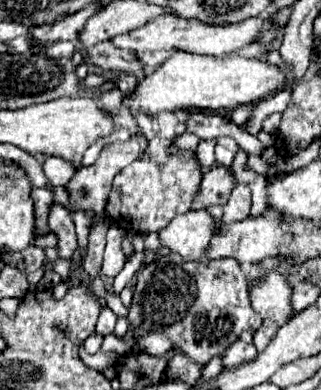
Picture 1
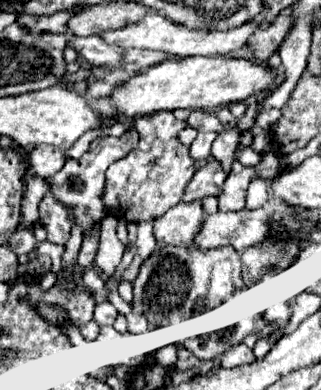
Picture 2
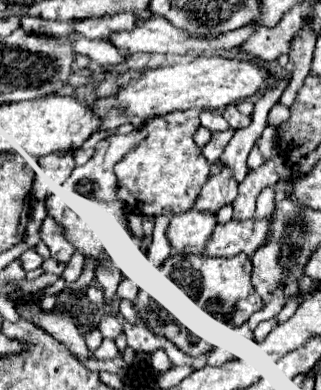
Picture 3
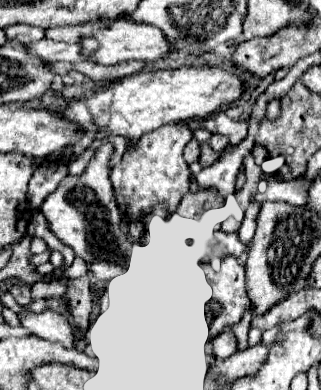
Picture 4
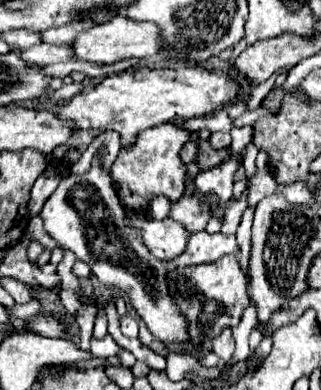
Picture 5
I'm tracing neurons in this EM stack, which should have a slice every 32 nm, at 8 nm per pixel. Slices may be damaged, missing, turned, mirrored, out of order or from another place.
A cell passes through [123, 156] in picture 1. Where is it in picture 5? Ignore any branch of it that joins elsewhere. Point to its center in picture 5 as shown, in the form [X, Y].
[84, 213]

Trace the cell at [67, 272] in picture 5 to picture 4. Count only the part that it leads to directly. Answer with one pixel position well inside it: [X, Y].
[39, 226]

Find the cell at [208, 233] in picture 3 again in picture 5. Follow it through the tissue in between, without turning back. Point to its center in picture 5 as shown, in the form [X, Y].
[166, 240]

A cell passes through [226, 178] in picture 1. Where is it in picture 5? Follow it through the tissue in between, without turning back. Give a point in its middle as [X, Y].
[195, 211]

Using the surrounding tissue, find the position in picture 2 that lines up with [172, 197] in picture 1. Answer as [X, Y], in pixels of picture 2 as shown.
[167, 188]

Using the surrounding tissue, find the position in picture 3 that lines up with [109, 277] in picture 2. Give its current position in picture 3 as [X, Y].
[110, 291]

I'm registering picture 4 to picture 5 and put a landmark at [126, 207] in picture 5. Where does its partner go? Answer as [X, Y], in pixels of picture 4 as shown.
[125, 211]

